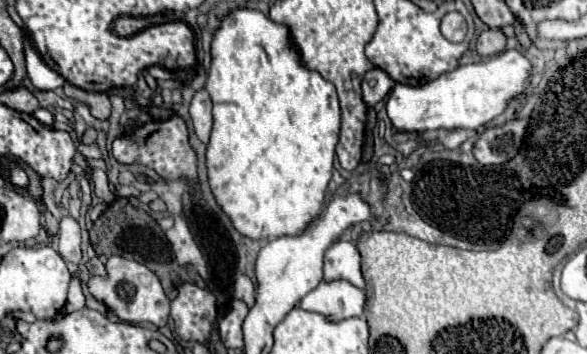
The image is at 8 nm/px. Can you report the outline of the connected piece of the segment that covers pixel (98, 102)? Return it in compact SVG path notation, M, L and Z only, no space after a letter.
M65 83L63 85L63 91L69 99L75 99L75 101L81 101L85 105L89 105L91 109L91 115L100 120L107 120L111 114L111 102L107 93L89 93L89 91L83 91L71 83Z

